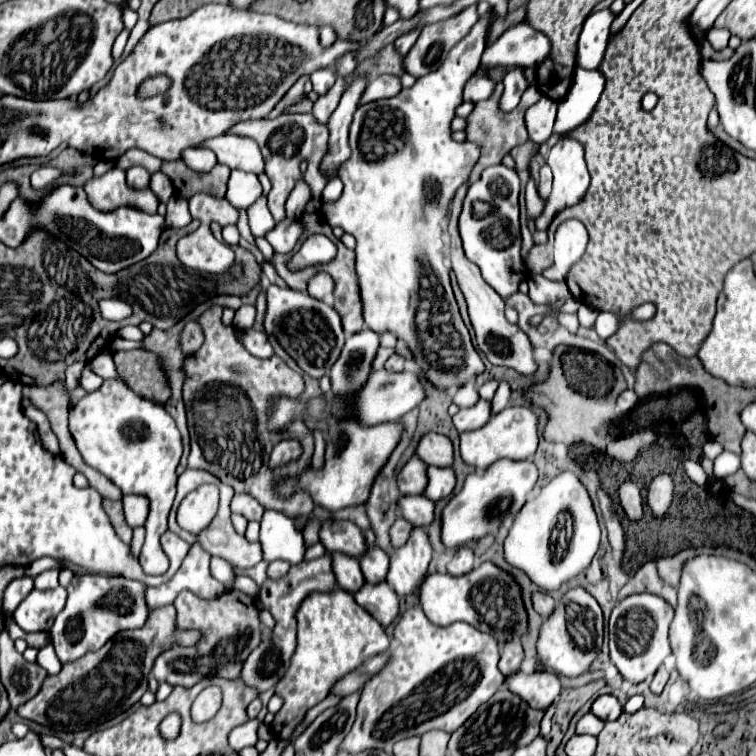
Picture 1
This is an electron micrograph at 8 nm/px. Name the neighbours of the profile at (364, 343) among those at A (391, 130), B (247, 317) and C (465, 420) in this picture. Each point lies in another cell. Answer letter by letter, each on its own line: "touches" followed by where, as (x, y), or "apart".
A: touches (372, 330)
B: apart
C: apart

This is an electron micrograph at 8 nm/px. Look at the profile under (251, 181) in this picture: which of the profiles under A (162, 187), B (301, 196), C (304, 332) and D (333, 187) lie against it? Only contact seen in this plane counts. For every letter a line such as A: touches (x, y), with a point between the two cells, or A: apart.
A: apart
B: apart
C: apart
D: apart

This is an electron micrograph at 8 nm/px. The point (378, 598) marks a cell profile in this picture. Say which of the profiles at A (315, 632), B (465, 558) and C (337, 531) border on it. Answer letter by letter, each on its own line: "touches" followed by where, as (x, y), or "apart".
A: touches (366, 611)
B: apart
C: apart

